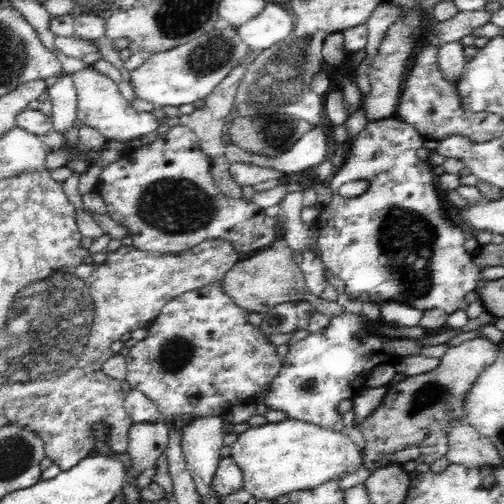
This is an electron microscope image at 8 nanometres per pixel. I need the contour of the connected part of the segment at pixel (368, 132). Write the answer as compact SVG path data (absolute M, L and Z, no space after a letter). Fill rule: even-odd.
M397 117L368 123L353 138L352 148L340 170L329 178L327 184L332 190L332 199L327 206L320 208L320 218L315 224L320 229L316 253L322 258L328 275L346 282L352 302L378 303L377 300L382 300L378 303L380 305L402 302L422 312L435 309L451 315L464 302L464 296L475 291L479 280L484 278L483 268L472 262L470 254L464 250L465 232L454 222L454 218L450 218L448 204L442 202L436 188L432 166L416 156L416 151L423 148L425 141L414 126ZM352 180L368 180L368 189L359 196L342 197L338 193L340 186ZM406 214L422 218L392 218Z

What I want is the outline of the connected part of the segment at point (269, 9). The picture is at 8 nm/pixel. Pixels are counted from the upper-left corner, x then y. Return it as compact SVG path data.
M280 3L266 4L260 14L252 17L237 27L242 41L246 43L251 50L263 51L270 49L280 40L291 37L294 28L294 18L292 14L286 11Z

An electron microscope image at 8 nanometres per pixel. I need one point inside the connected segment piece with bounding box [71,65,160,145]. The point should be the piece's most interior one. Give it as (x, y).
(100, 105)

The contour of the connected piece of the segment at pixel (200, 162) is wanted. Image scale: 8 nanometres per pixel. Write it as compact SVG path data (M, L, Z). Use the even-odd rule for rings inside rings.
M178 125L160 134L152 144L138 150L127 148L119 160L104 166L96 192L105 202L108 216L126 226L128 236L133 239L132 246L141 251L179 255L206 240L226 240L245 257L269 247L276 240L276 230L264 224L267 217L264 209L253 200L233 199L222 194L211 171L211 162L201 152L200 139L190 127Z

